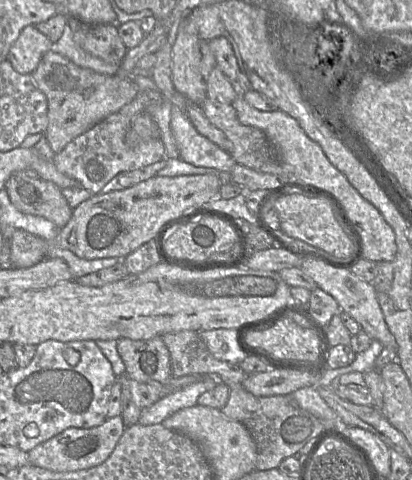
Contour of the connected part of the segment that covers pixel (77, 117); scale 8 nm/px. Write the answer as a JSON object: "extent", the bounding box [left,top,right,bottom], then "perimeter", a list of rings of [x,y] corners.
{"extent":[31,49,138,153],"perimeter":[[[54,49],[44,54],[31,77],[47,99],[48,126],[44,135],[54,153],[61,152],[76,137],[118,112],[138,94],[130,76],[105,75],[79,67]]]}

